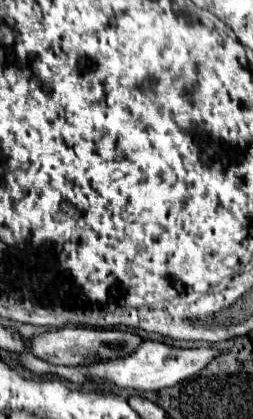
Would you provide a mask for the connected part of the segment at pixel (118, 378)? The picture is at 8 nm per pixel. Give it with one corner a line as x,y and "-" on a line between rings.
146,341
142,343
130,357
124,359
112,359
112,361
104,361
104,363
96,363
96,365
88,365
88,367
54,367
30,353
16,353
16,357
22,359
22,363
36,375
44,377
44,375
62,375
74,383
84,383
84,377
90,375
94,379
110,379
114,381
118,387
126,387
126,389
140,389
140,391
158,391
164,387
172,387
182,379
188,379
192,375
198,375
214,357
222,355
224,351
214,349
214,347
192,347
192,349
182,349
182,347
172,347
160,341

